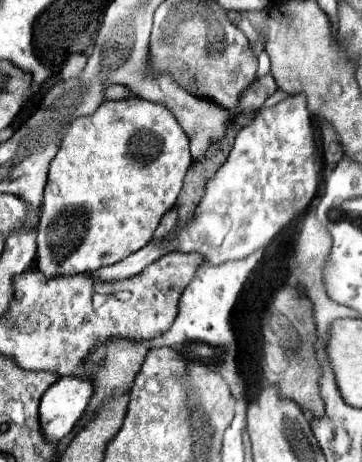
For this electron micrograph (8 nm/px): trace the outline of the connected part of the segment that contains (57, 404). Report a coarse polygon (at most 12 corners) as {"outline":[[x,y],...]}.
{"outline":[[61,377],[41,397],[41,431],[67,437],[93,397],[93,383]]}

